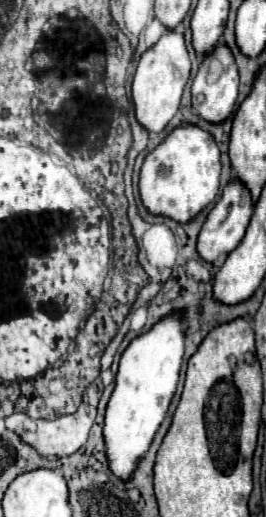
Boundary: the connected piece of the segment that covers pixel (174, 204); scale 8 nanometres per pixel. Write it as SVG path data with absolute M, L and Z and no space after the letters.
M182 124L174 128L146 158L140 170L140 198L142 204L158 216L168 216L180 224L192 220L202 208L214 202L220 186L220 148L214 136L196 124Z

